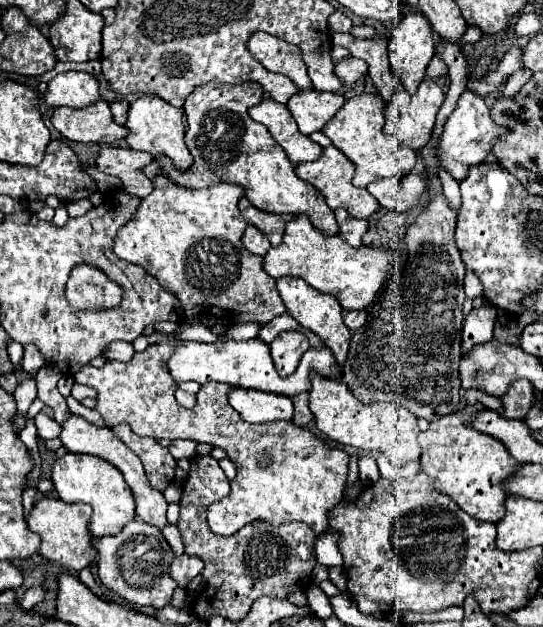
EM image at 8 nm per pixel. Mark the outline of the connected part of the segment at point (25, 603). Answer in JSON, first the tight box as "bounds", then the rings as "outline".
{"bounds":[19,585,47,609],"outline":[[[35,585],[35,587],[25,591],[25,595],[23,595],[23,599],[19,599],[19,603],[21,603],[23,609],[31,609],[31,607],[35,607],[37,603],[41,603],[45,599],[45,593],[47,593],[45,585]]]}

